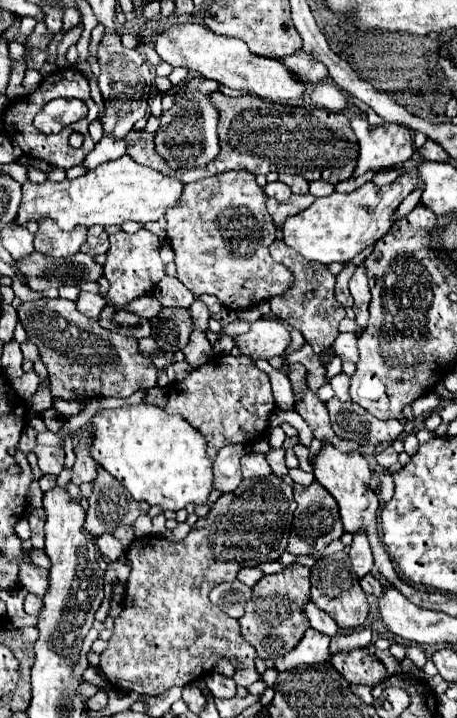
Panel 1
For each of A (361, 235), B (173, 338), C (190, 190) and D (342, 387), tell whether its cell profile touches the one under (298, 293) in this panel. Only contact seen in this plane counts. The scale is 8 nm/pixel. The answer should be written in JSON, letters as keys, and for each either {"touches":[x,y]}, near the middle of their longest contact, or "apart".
{"A":{"touches":[318,262]},"B":"apart","C":{"touches":[288,287]},"D":"apart"}

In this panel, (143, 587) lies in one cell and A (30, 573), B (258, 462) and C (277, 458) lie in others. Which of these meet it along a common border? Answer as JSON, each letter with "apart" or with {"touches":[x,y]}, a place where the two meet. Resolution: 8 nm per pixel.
{"A":"apart","B":{"touches":[257,477]},"C":{"touches":[281,479]}}

